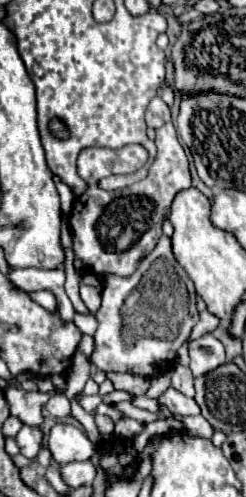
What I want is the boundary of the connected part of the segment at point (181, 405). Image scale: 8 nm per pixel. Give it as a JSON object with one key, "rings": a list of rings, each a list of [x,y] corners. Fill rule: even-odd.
{"rings":[[[168,387],[168,389],[158,397],[158,403],[164,405],[170,413],[182,415],[182,417],[186,417],[186,415],[198,415],[198,413],[200,413],[200,407],[196,405],[194,399],[184,397],[182,393],[178,393],[178,391],[172,389],[172,387]]]}

